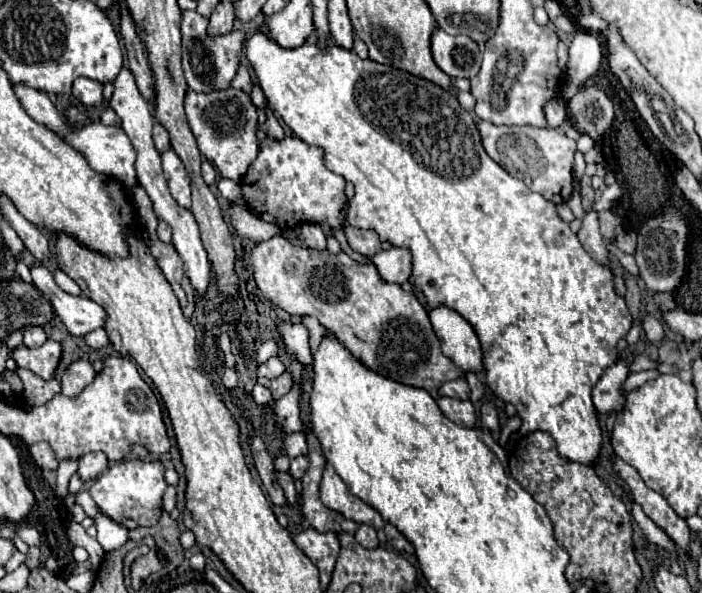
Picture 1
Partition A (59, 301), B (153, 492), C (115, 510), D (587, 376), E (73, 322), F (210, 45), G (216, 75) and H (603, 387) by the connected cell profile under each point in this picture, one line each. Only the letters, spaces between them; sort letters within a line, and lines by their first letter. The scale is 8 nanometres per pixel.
A E
B C
D
F G
H

